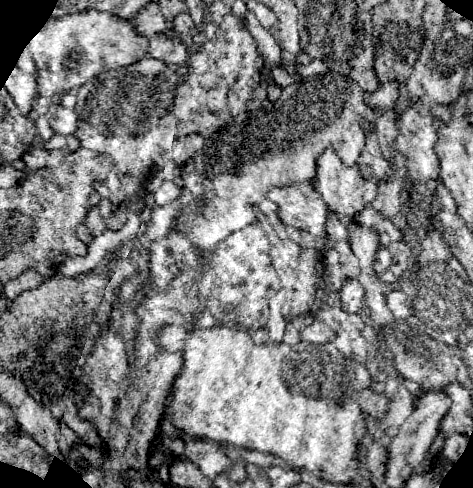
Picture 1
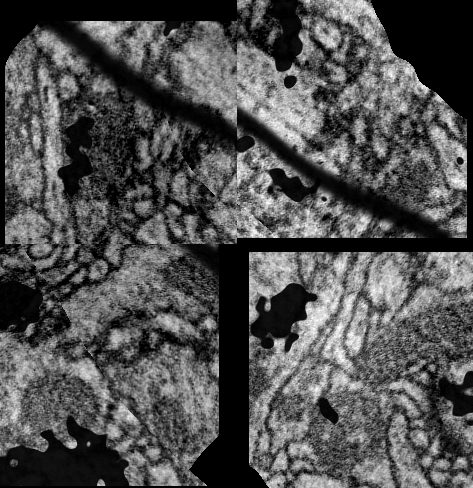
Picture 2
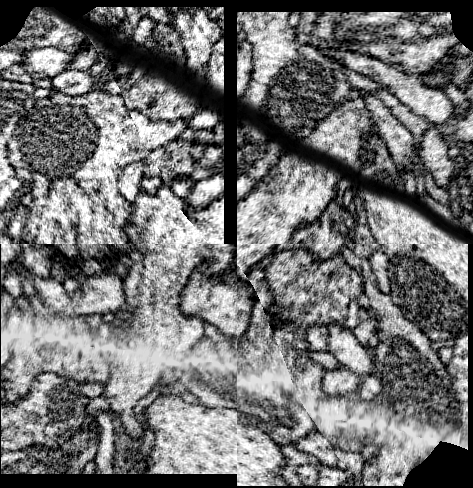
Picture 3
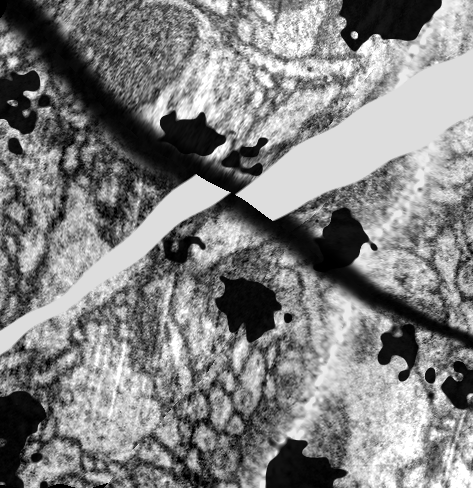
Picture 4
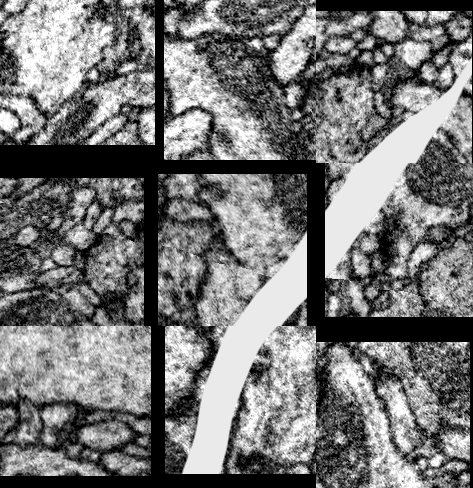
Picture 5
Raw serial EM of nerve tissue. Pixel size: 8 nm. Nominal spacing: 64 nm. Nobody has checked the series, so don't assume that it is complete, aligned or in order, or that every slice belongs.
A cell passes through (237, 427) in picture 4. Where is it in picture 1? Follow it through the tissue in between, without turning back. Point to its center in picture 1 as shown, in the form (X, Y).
(396, 303)

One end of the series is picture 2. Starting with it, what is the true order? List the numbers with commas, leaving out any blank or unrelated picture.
2, 1, 5, 3, 4

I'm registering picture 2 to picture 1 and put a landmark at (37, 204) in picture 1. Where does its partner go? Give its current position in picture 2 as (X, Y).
(155, 288)

